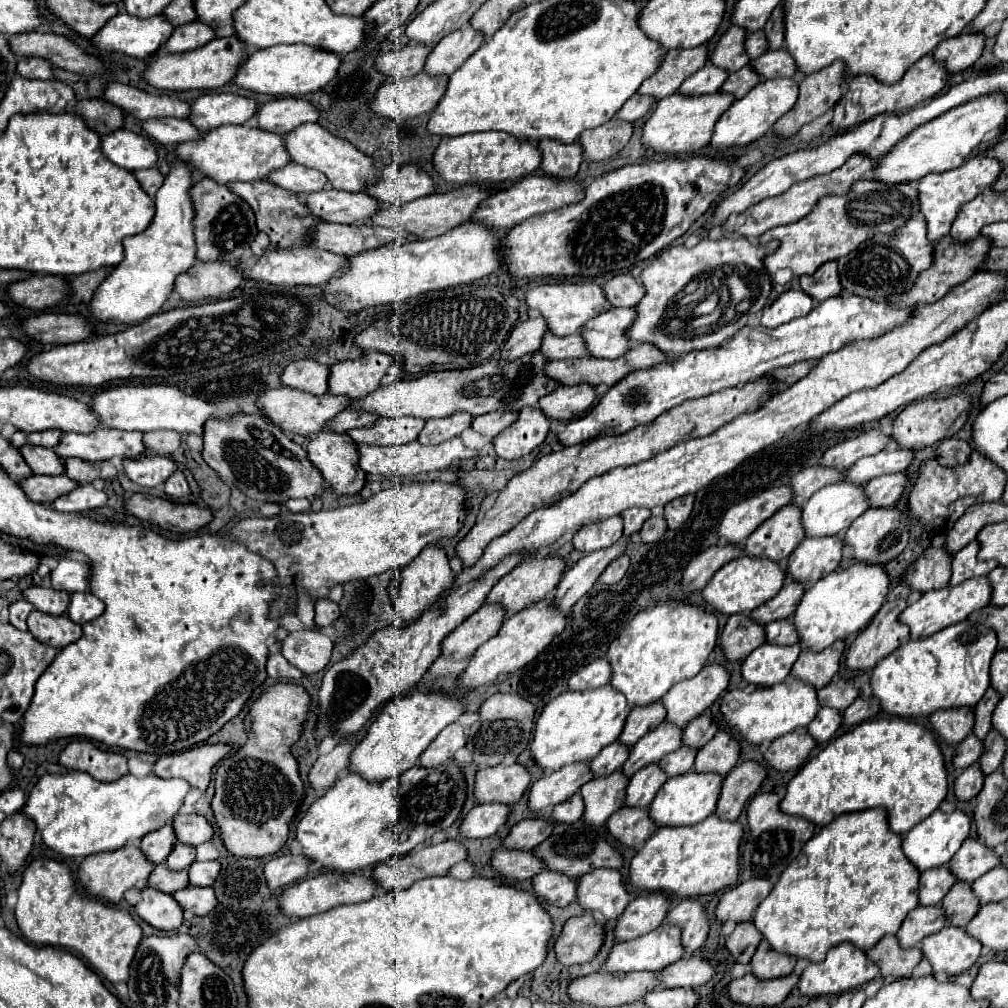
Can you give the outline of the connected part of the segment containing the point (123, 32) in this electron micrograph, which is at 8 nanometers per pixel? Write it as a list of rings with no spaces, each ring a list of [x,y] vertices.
[[[118,13],[92,43],[100,51],[118,51],[130,57],[150,57],[154,55],[172,35],[174,27],[164,15],[154,15],[148,19],[138,19],[128,13]]]

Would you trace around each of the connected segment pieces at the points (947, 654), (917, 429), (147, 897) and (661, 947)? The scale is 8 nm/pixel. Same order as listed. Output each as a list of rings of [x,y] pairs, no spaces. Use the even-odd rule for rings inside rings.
[[[960,621],[956,625],[950,625],[926,639],[908,639],[908,643],[900,645],[894,653],[890,653],[886,659],[882,659],[872,673],[872,691],[874,697],[880,699],[882,709],[890,715],[898,717],[920,717],[930,715],[938,709],[950,709],[950,707],[972,707],[976,705],[986,689],[990,687],[990,661],[998,649],[996,633],[974,621]]]
[[[956,393],[956,395],[948,395],[948,397],[926,397],[918,403],[910,403],[894,421],[892,427],[892,437],[896,441],[898,447],[906,447],[906,449],[924,449],[928,445],[934,445],[942,439],[946,439],[948,435],[952,437],[954,433],[958,433],[964,423],[968,421],[972,409],[972,399],[966,393]]]
[[[146,887],[142,891],[142,901],[134,909],[146,923],[166,933],[176,931],[182,923],[182,907],[178,907],[176,899],[152,887]],[[178,913],[180,913],[180,921],[178,921]]]
[[[670,923],[660,925],[658,929],[632,939],[632,941],[624,941],[624,943],[616,943],[608,955],[606,965],[602,967],[602,971],[608,973],[628,973],[628,971],[662,971],[668,965],[676,963],[678,959],[682,959],[686,955],[686,949],[682,945],[682,929],[674,927]]]

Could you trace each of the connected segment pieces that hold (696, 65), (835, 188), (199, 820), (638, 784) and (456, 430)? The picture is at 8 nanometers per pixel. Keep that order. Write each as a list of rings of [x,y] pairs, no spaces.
[[[700,45],[694,49],[672,49],[666,53],[660,71],[654,73],[654,77],[646,79],[638,93],[656,95],[658,99],[678,91],[682,81],[702,69],[710,61],[708,45]]]
[[[854,155],[854,157],[850,157],[850,161],[846,161],[840,169],[834,169],[834,171],[830,171],[830,173],[826,173],[826,175],[814,175],[814,177],[810,177],[810,179],[806,179],[806,181],[800,181],[800,183],[792,185],[786,193],[782,193],[782,195],[778,195],[778,197],[768,197],[768,199],[762,199],[760,203],[748,207],[748,209],[742,213],[742,225],[740,225],[740,215],[730,215],[720,227],[722,227],[724,233],[730,233],[730,235],[744,235],[744,237],[748,237],[748,239],[756,239],[756,237],[760,237],[764,231],[768,231],[768,229],[772,229],[772,227],[788,225],[788,223],[794,223],[794,221],[802,219],[804,215],[808,215],[808,213],[814,209],[814,205],[816,205],[816,201],[818,201],[820,197],[834,195],[834,193],[836,193],[836,195],[844,195],[844,193],[850,189],[850,185],[852,185],[854,181],[858,181],[860,177],[870,175],[870,167],[874,167],[874,163],[878,163],[878,161],[866,159],[866,157],[862,157],[862,155]]]
[[[176,815],[172,825],[178,835],[178,841],[194,847],[210,841],[214,835],[212,825],[202,815]]]
[[[658,763],[642,767],[640,771],[636,771],[630,777],[630,785],[626,789],[626,793],[628,793],[626,795],[626,805],[648,807],[654,801],[658,789],[664,785],[666,779],[668,779],[668,775],[662,773]]]
[[[536,351],[534,355],[524,355],[514,363],[494,363],[494,371],[488,371],[488,363],[470,367],[470,369],[454,369],[454,371],[434,371],[418,379],[402,379],[390,385],[384,385],[362,399],[352,399],[350,409],[376,413],[378,417],[420,417],[428,419],[424,429],[418,435],[422,445],[440,445],[452,437],[458,437],[464,429],[470,427],[472,417],[498,411],[498,409],[514,409],[534,407],[540,397],[552,393],[558,383],[544,375],[544,363],[548,359]]]

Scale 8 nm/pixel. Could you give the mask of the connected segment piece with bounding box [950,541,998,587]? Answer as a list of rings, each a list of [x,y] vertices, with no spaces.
[[[972,541],[968,543],[962,551],[958,551],[954,555],[954,563],[952,563],[952,581],[950,587],[970,579],[970,577],[980,577],[980,575],[988,575],[992,569],[998,567],[996,561],[978,561],[978,549],[980,543]]]

